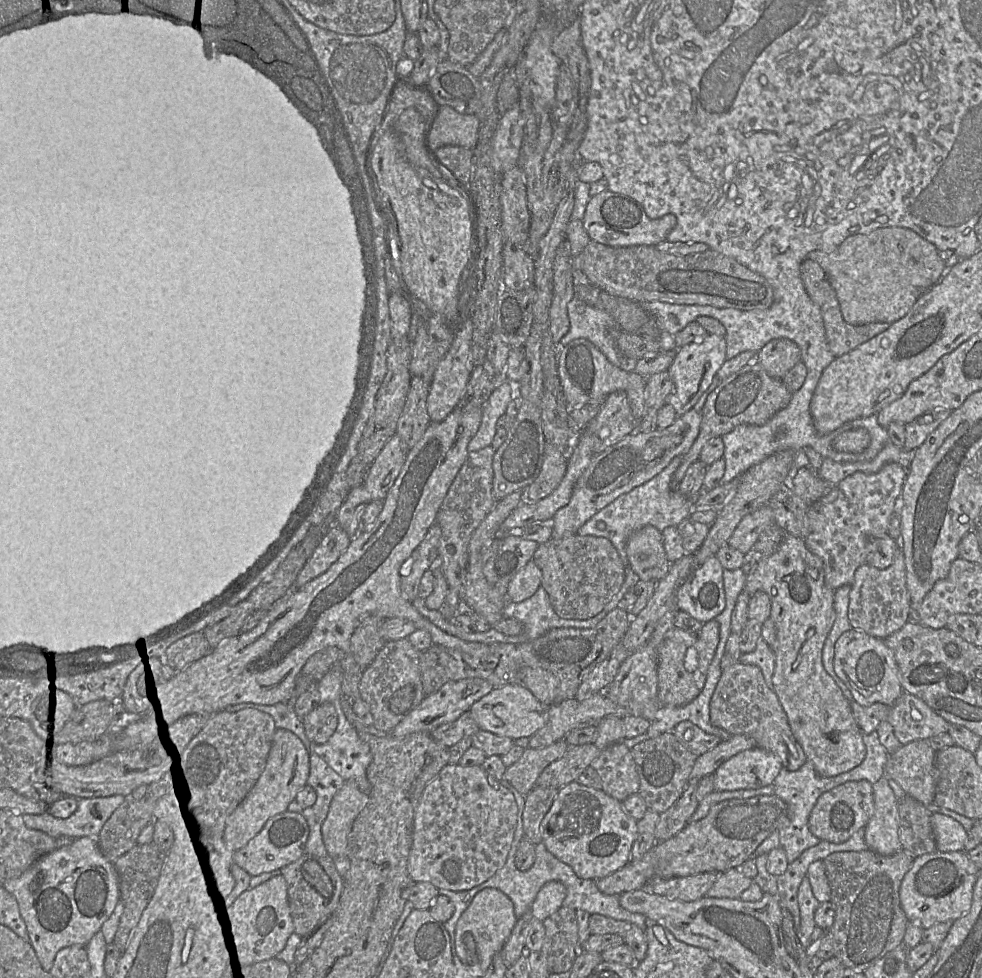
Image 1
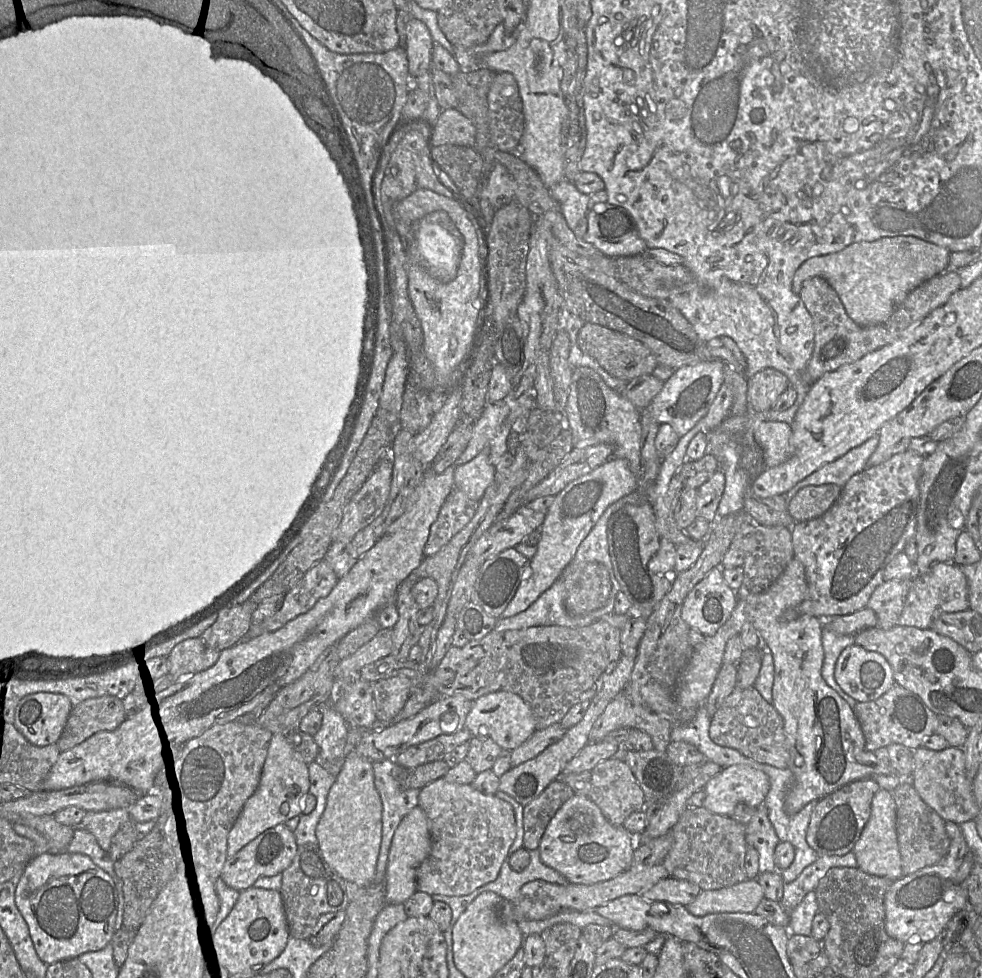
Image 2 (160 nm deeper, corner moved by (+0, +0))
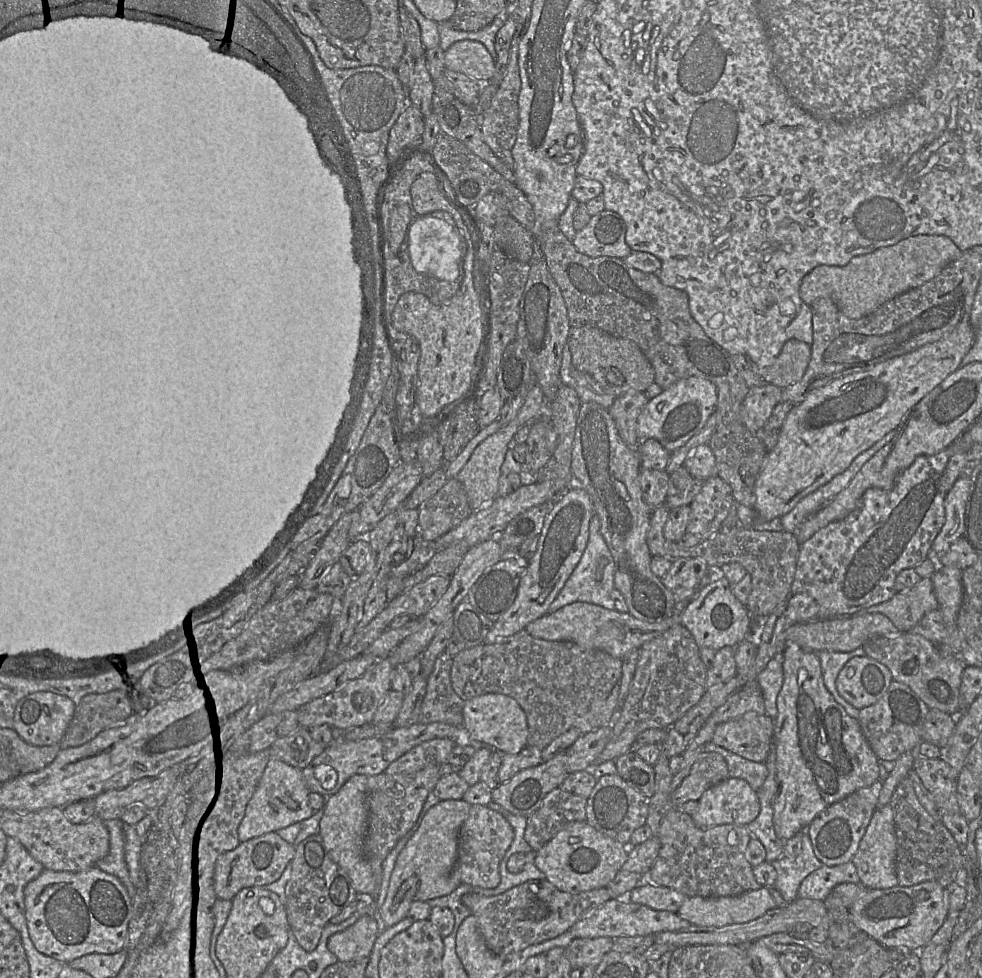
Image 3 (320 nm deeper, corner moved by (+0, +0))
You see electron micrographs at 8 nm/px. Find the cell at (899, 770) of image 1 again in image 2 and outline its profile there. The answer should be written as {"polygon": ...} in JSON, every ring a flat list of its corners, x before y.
{"polygon":[[793,557,768,590,738,599,726,623,714,635,706,636,701,644,693,647,691,658,674,688,679,710,705,704,723,664,727,641,740,634,745,623,755,627,760,645,769,648,774,661,773,706,784,721,790,753,788,768,794,774,794,783,784,803,785,812,791,816,808,803,818,801,855,780,875,775,899,776,890,763,882,762,866,748,865,737,853,709,822,678,822,627,825,619,799,612,799,606,807,596,804,566]]}

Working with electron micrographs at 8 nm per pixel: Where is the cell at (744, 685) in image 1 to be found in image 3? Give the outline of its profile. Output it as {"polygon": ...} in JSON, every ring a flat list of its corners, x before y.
{"polygon":[[754,711,718,724,712,742,753,762,765,762,773,748,774,720]]}

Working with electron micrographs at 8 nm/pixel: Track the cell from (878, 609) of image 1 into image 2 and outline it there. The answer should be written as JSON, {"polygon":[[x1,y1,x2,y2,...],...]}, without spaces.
{"polygon":[[887,580,873,591,866,607,876,613,876,627,888,630,897,625,910,587,910,580]]}

